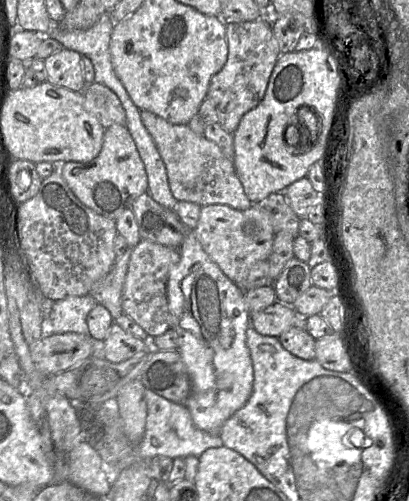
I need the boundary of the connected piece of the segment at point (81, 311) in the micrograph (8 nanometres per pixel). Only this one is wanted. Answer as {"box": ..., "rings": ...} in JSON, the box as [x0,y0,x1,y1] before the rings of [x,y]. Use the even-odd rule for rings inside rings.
{"box":[42,296,96,336],"rings":[[[69,296],[53,302],[42,322],[42,336],[73,332],[88,335],[88,313],[96,306],[94,296]]]}

